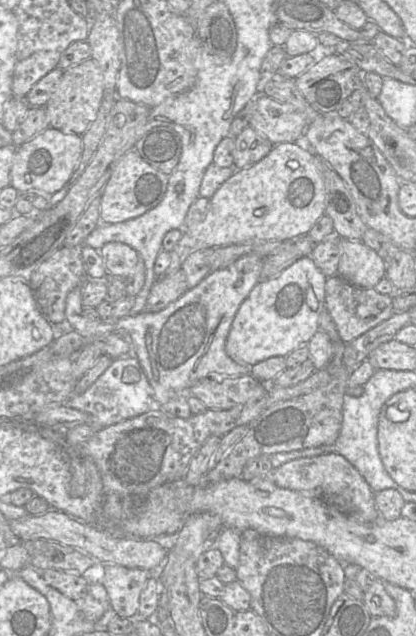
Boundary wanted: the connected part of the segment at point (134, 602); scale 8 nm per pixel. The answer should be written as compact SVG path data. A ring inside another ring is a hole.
M106 564L103 578L111 608L120 618L135 619L138 616L139 599L150 572L139 568L127 568Z

